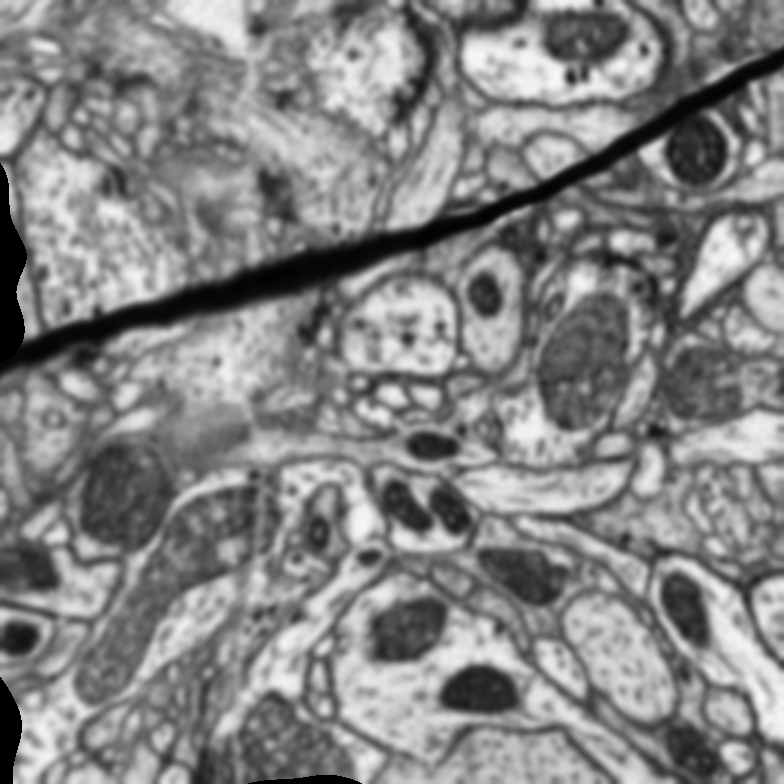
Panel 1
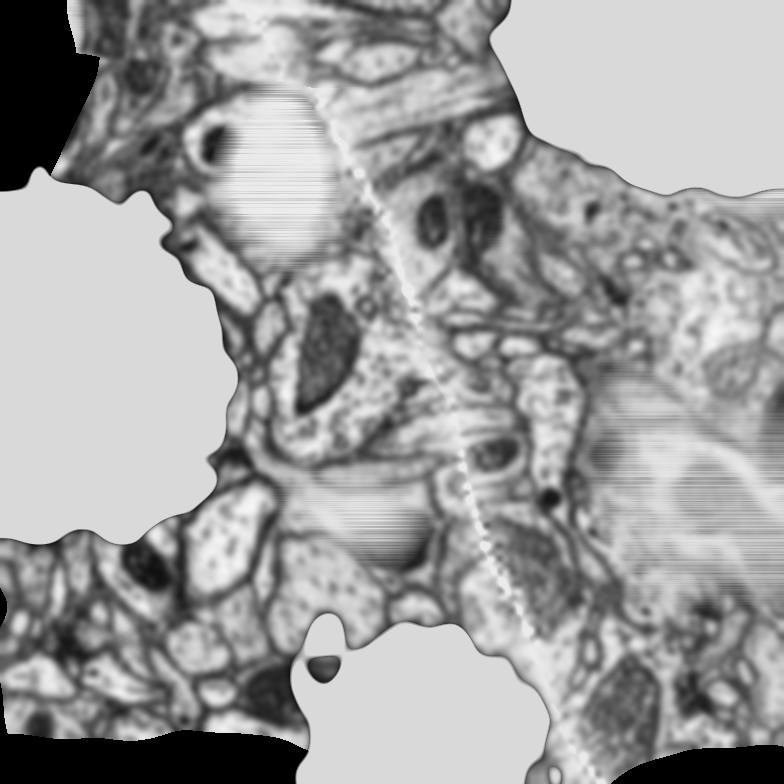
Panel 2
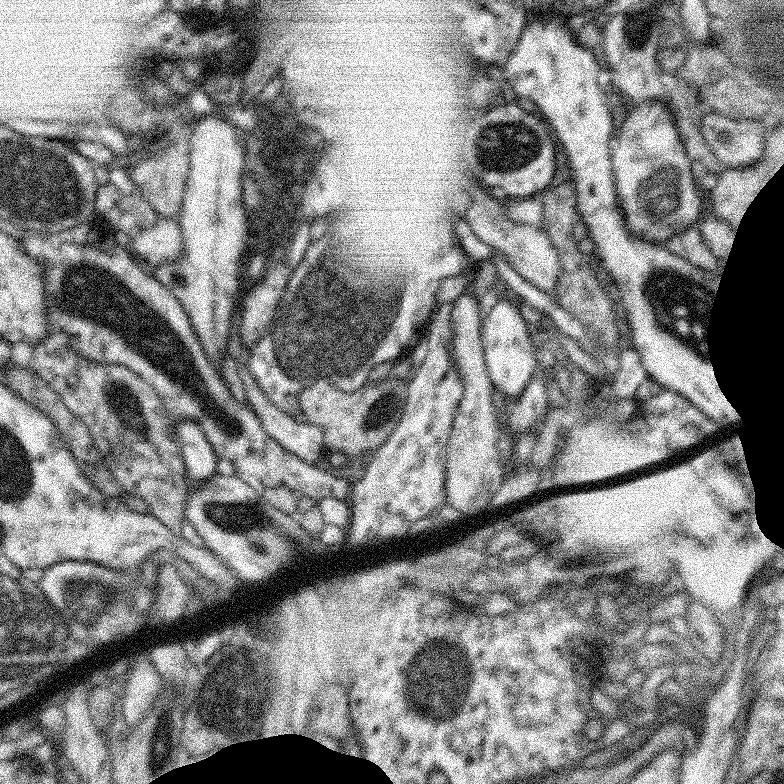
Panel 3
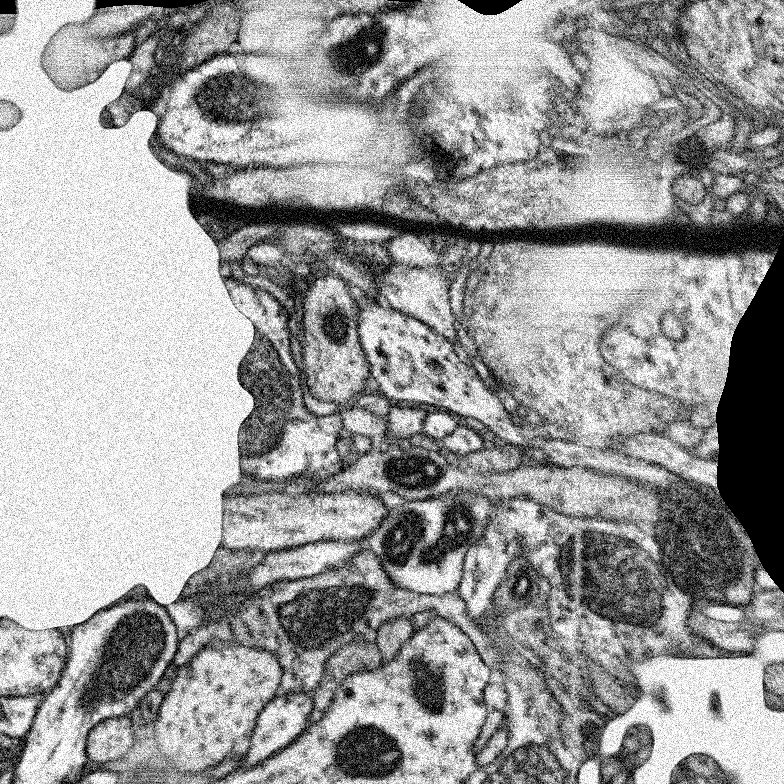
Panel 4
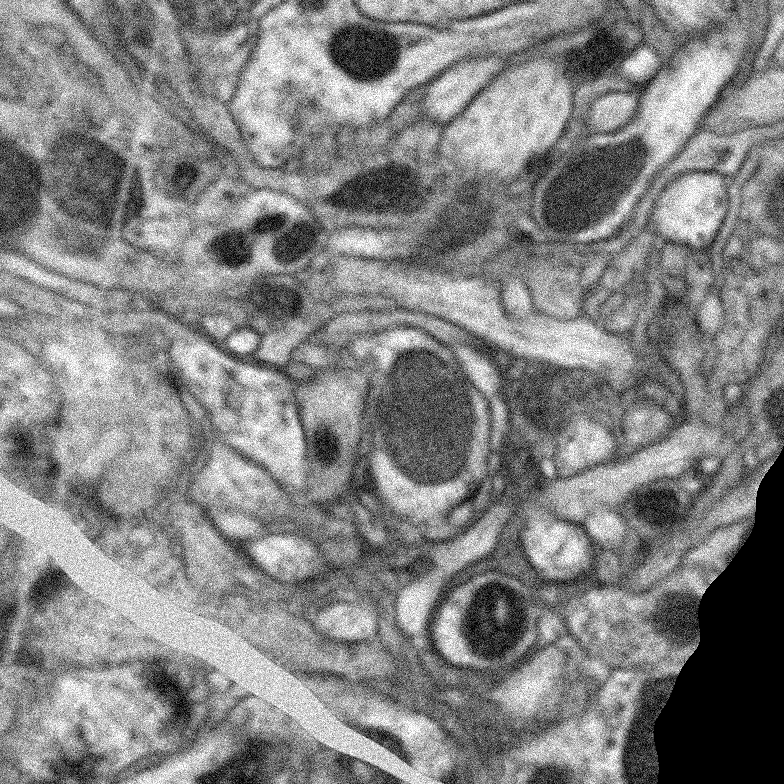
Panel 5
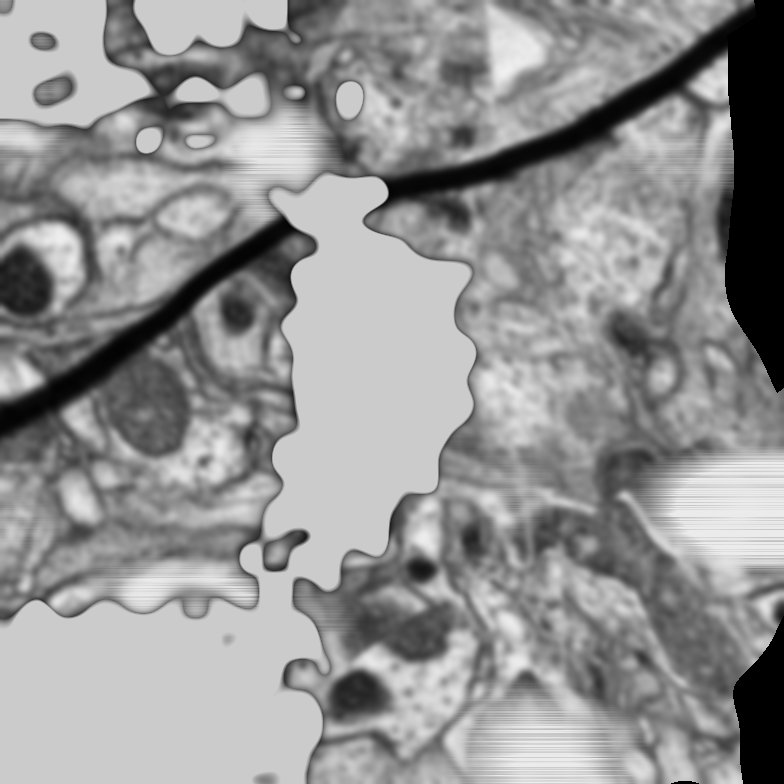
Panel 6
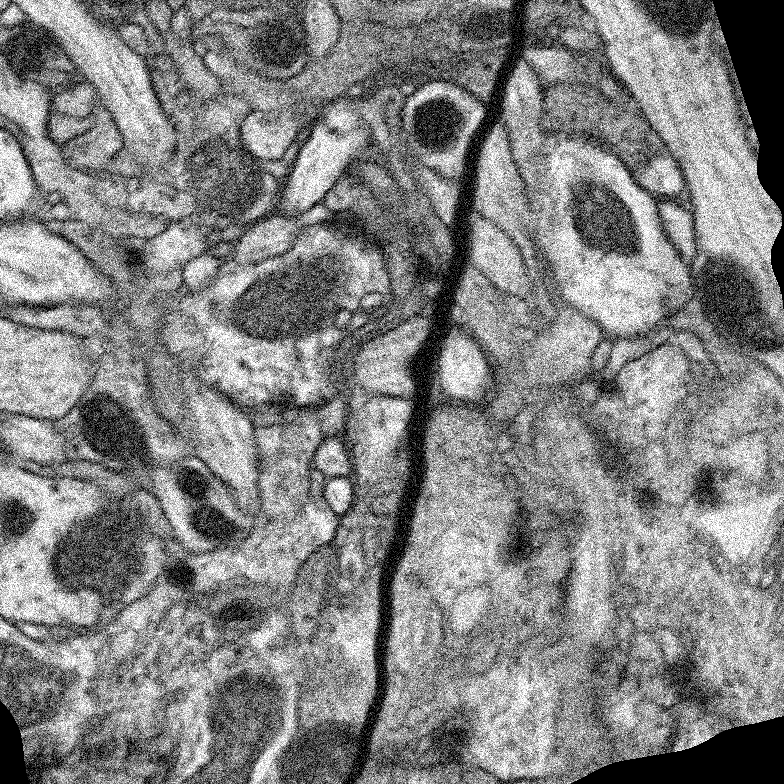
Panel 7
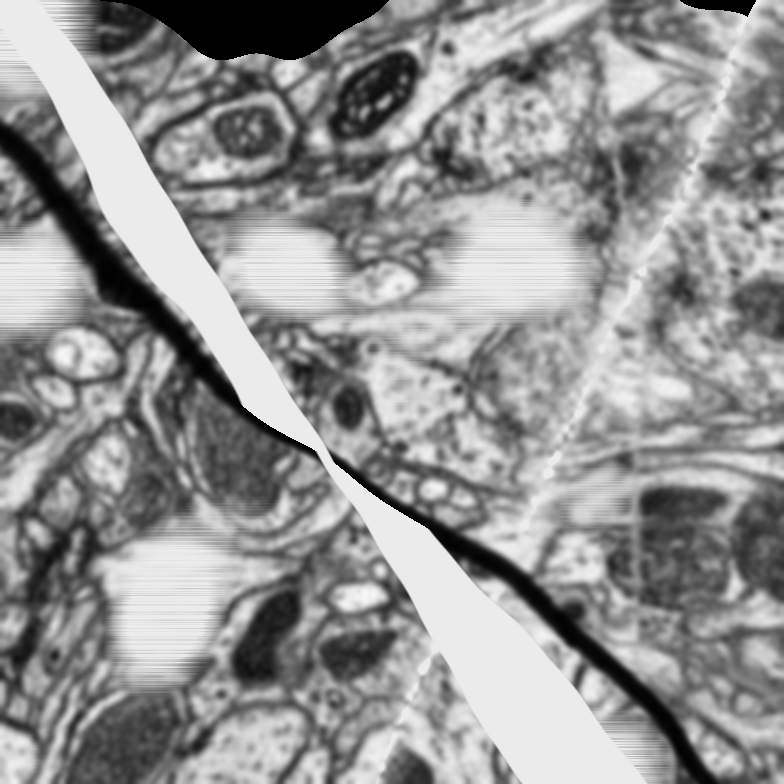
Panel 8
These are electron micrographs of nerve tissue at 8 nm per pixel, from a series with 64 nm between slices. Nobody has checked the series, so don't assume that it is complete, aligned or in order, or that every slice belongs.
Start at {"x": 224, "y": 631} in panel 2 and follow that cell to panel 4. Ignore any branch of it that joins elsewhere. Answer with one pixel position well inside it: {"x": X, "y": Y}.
{"x": 148, "y": 712}

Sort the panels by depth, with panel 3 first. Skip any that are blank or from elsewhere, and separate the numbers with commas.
3, 8, 5, 4, 1, 6, 7, 2

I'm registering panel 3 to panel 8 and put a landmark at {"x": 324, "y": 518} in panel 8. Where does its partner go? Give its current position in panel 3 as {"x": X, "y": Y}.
{"x": 276, "y": 426}

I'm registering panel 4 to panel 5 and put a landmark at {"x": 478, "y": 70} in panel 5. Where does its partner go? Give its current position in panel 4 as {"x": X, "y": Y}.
{"x": 253, "y": 756}

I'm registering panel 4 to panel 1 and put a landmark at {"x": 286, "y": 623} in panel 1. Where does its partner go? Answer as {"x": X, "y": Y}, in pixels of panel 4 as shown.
{"x": 531, "y": 669}

